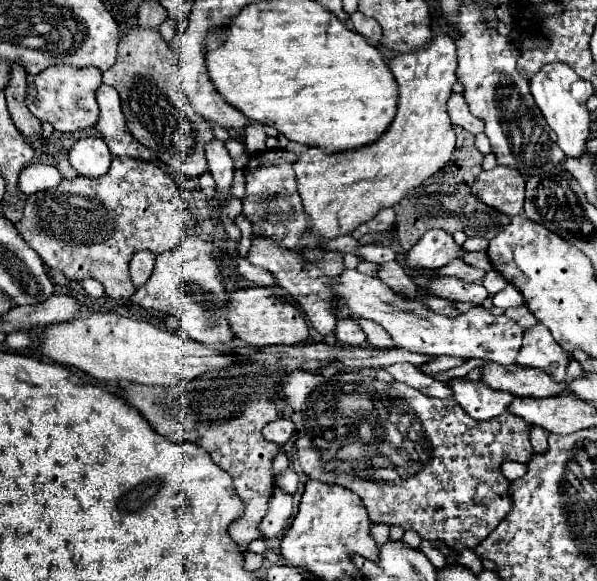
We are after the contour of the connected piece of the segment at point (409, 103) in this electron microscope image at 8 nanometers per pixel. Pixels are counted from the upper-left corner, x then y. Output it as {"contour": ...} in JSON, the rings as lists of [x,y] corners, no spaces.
{"contour":[[[439,35],[431,39],[427,49],[391,59],[389,69],[399,83],[399,105],[395,121],[385,135],[369,147],[337,155],[327,155],[319,147],[309,147],[309,151],[301,153],[293,165],[297,191],[309,217],[305,235],[295,251],[311,263],[317,263],[323,257],[323,241],[351,235],[383,207],[399,203],[411,189],[441,171],[451,159],[455,133],[445,103],[451,95],[451,85],[457,81],[455,43],[449,35]]]}

